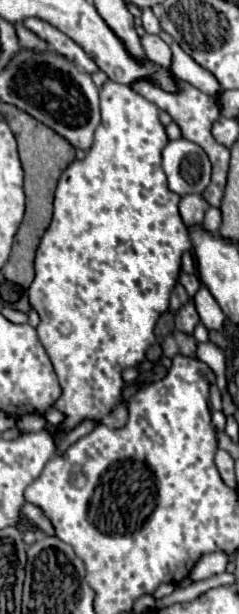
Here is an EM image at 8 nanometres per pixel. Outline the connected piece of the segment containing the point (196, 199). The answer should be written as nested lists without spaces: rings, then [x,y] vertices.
[[[183,196],[179,202],[179,212],[181,212],[183,224],[187,228],[199,226],[203,222],[207,208],[209,208],[209,204],[205,202],[203,196]]]

